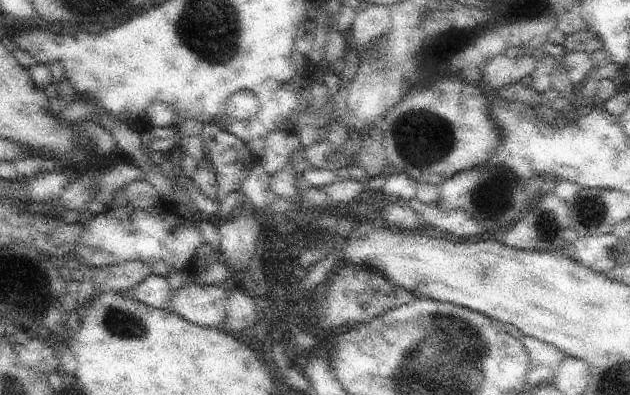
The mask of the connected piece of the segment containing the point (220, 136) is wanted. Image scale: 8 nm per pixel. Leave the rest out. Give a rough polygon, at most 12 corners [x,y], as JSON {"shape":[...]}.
{"shape":[[203,123],[203,159],[217,201],[239,191],[257,161],[247,143]]}

